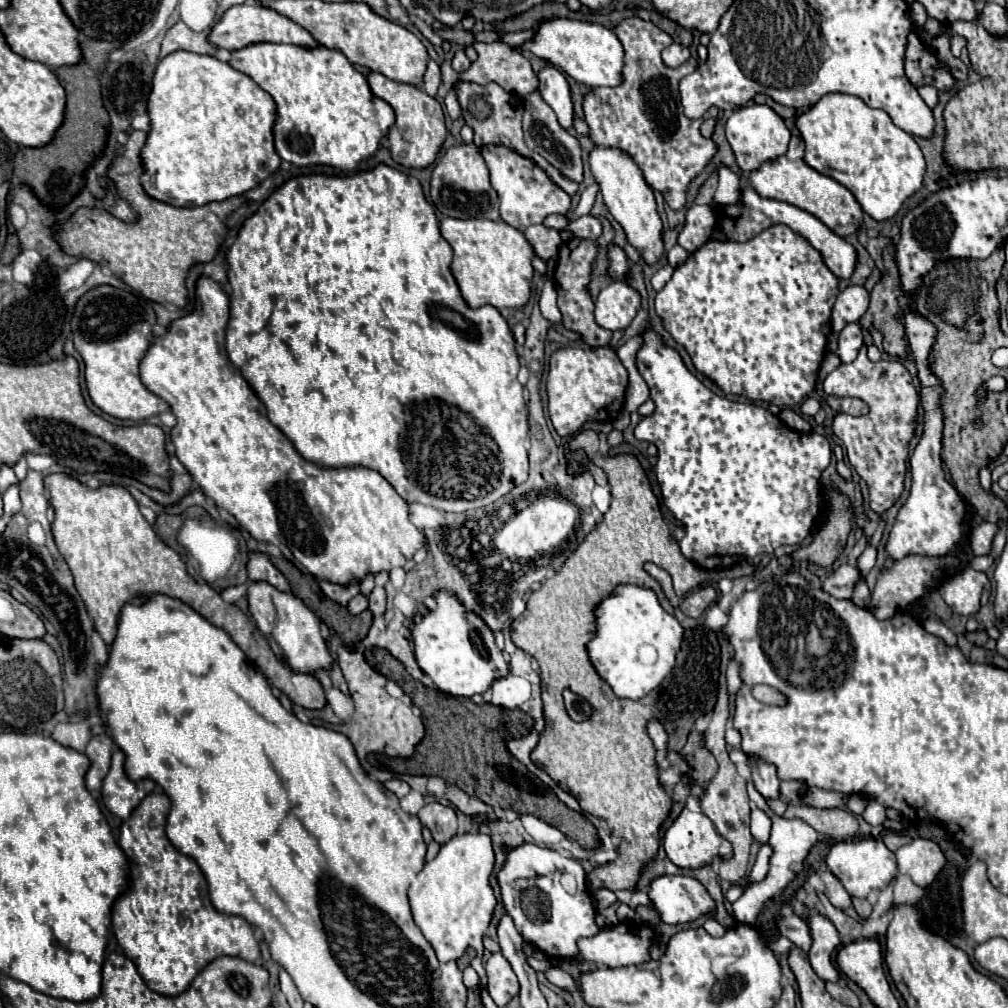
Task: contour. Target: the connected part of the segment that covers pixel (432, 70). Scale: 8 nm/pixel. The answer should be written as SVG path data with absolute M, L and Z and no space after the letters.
M430 60L430 62L428 62L428 70L426 70L426 74L424 74L424 84L422 84L422 88L424 88L424 92L426 92L428 96L436 96L436 90L438 90L438 86L440 86L440 78L442 78L440 66L438 66L434 60Z

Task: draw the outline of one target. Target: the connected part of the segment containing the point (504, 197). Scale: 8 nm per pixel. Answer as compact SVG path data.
M484 146L480 152L490 168L492 188L500 196L500 218L506 224L524 230L532 224L540 224L548 214L566 214L570 210L570 196L562 188L554 186L546 172L528 158L506 146Z

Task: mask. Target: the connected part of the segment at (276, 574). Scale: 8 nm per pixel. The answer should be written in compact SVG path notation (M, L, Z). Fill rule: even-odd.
M250 554L248 562L248 578L250 582L268 582L280 592L290 592L290 586L280 570L276 570L266 554Z

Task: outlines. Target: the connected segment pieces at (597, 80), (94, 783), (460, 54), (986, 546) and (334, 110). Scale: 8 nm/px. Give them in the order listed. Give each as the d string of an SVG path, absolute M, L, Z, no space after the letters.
M558 18L552 22L542 22L536 28L536 36L532 42L524 44L526 50L540 56L542 60L550 62L552 66L566 72L580 84L590 88L596 86L620 86L622 84L622 66L624 66L624 48L618 36L598 24L586 24L578 20Z
M92 736L88 746L86 746L86 756L92 762L92 766L86 774L86 786L88 786L90 792L94 792L94 790L100 790L102 780L110 770L112 752L110 752L110 746L100 740L100 736Z
M458 50L458 52L454 54L454 58L452 58L452 68L454 68L454 72L458 72L458 74L470 68L470 60L468 60L468 56L464 54L464 50Z
M980 522L970 536L970 548L974 552L974 556L988 556L990 554L990 546L994 540L994 534L998 532L998 526L992 522Z
M262 42L234 50L230 66L250 76L262 90L266 90L274 98L278 108L278 120L274 126L276 152L282 160L296 166L332 166L342 172L352 172L360 166L360 162L376 154L380 140L388 136L388 130L396 120L392 106L370 92L366 78L338 50L328 50L322 46L308 50L294 44Z

